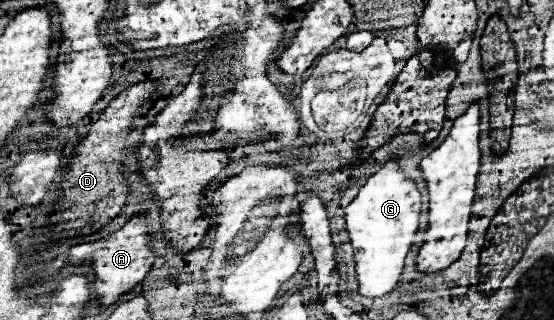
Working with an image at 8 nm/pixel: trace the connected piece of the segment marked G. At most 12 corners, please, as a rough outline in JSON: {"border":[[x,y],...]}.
{"border":[[386,162],[346,206],[358,292],[384,296],[418,232],[420,192]]}

